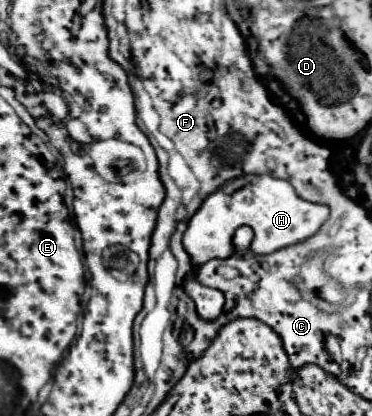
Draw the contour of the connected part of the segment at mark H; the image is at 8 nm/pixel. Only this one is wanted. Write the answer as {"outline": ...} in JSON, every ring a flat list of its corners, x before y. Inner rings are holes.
{"outline":[[250,175,250,181,240,189,237,189,237,181,244,179,238,177,226,182,206,199,206,203,202,203,202,207,188,223,182,243,188,243,188,239,196,239,196,247,204,251,204,261,212,257,234,255,232,235,236,227,244,223,254,231,250,249,256,255,266,255,282,247,306,241,308,237,316,235,316,231,320,231,320,227,328,221,330,215,328,205,304,201,298,197,293,186,286,180,274,179,270,175]]}

